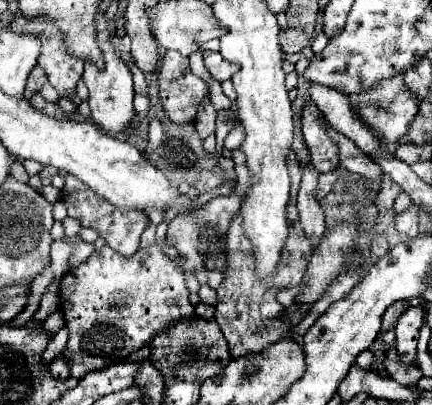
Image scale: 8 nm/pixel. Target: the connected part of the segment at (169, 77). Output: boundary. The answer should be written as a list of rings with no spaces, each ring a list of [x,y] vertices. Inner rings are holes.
[[[168,51],[162,59],[162,65],[160,65],[158,83],[160,83],[160,103],[166,109],[168,117],[174,123],[192,123],[196,119],[198,105],[208,95],[208,85],[204,79],[194,77],[194,73],[190,71],[188,57],[182,57],[178,51]]]

